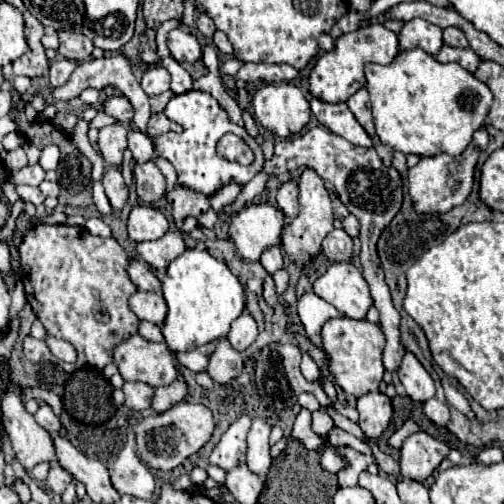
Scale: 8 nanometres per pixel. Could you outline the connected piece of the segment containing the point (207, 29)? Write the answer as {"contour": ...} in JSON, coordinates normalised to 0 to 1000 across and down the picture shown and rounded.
{"contour":[[[397,28],[397,36],[389,40],[389,56],[393,56],[409,75],[421,75],[421,67],[429,63],[421,36],[417,36],[417,32],[409,32],[409,28]]]}

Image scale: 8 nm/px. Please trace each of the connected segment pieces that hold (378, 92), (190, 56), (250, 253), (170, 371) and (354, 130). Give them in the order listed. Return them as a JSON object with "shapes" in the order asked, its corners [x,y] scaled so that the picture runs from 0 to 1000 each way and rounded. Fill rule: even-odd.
{"shapes":[[[[798,99],[778,127],[726,127],[722,139],[746,270],[758,286],[802,306],[917,306],[937,282],[937,266],[960,250],[976,210],[972,175],[937,143],[905,123],[873,127],[841,99]]],[[[345,56],[333,67],[333,95],[341,115],[349,115],[357,127],[385,127],[401,115],[401,91],[385,67],[377,67],[369,56]]],[[[512,401],[476,417],[456,437],[456,476],[468,484],[468,500],[484,516],[516,516],[516,504],[556,480],[556,456],[563,448],[563,421],[556,413]]],[[[278,663],[258,667],[254,675],[246,675],[242,683],[226,690],[226,718],[234,722],[238,746],[250,758],[286,758],[302,770],[333,766],[341,762],[341,754],[349,754],[353,734],[349,734],[345,714],[349,714],[345,702],[333,698],[333,690],[325,690],[325,679],[294,679]]],[[[615,194],[615,206],[619,206],[619,226],[631,234],[631,242],[639,250],[647,250],[663,266],[687,274],[690,282],[698,282],[706,290],[726,290],[726,294],[738,290],[738,274],[706,242],[706,234],[698,230],[687,202],[651,206],[651,202],[639,202],[631,194]]]]}

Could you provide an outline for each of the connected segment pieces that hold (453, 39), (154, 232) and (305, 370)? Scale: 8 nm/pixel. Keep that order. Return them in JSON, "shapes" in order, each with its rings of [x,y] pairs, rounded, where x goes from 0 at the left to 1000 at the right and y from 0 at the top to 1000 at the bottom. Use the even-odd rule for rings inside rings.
{"shapes":[[[[885,56],[881,60],[881,83],[889,91],[901,91],[901,95],[929,95],[929,79],[909,56]]],[[[270,409],[262,413],[254,429],[254,468],[266,480],[290,480],[290,476],[313,476],[325,460],[333,460],[333,437],[317,417]]],[[[607,698],[599,702],[599,722],[595,722],[595,730],[599,730],[599,742],[603,742],[607,754],[627,758],[627,754],[635,750],[635,730],[627,726],[627,718],[623,718]]]]}

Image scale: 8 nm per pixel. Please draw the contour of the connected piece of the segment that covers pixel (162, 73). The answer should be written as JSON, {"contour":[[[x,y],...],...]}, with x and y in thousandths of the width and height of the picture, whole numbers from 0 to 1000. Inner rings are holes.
{"contour":[[[294,135],[282,151],[282,179],[302,194],[313,190],[321,183],[329,183],[337,175],[337,147],[329,143],[329,135]]]}

